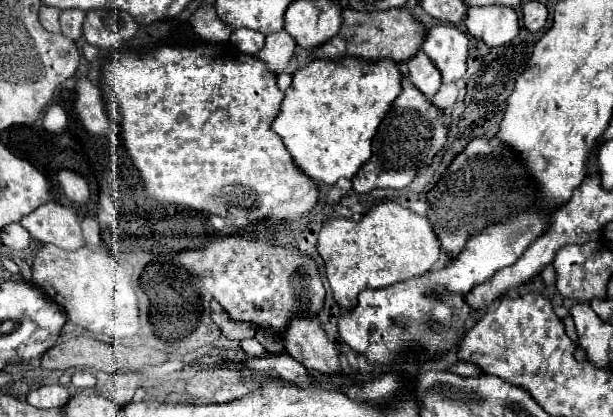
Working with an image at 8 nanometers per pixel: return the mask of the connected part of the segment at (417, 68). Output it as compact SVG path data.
M422 49L408 61L408 69L410 69L410 79L412 83L428 97L432 99L436 95L436 91L442 85L442 75L438 73L438 67L434 65L434 61L430 61L430 57L426 57L426 53L422 53Z

